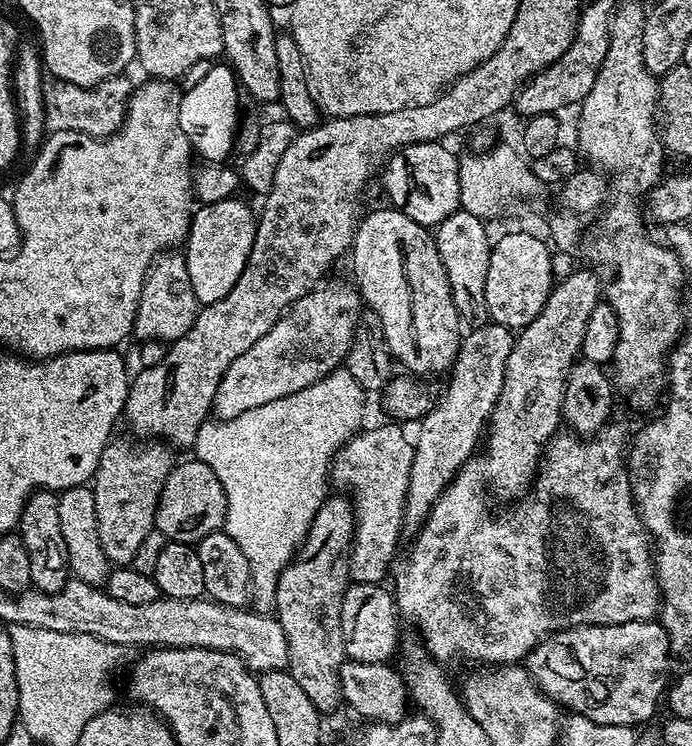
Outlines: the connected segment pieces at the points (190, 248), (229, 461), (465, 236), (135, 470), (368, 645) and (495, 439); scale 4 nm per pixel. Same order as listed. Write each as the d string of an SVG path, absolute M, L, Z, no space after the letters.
M240 198L200 204L195 209L183 254L197 305L218 302L234 290L234 282L242 278L242 270L246 270L248 255L254 246L257 219L257 213L251 212Z
M341 366L318 382L306 386L306 390L286 394L286 398L274 398L274 402L266 402L266 406L238 414L238 418L206 422L198 430L194 456L206 462L206 466L218 474L218 482L222 482L222 490L226 494L223 531L238 542L242 554L246 554L250 562L250 596L254 604L256 600L257 609L268 610L275 605L280 577L307 541L308 533L312 530L312 520L329 495L329 469L336 452L361 431L364 424L364 399L364 388L354 382L354 374L350 374L348 367Z
M458 210L450 214L450 218L437 224L434 229L436 249L450 278L450 290L456 312L469 329L481 328L489 323L486 310L486 270L490 270L493 241L488 240L488 232L484 228L487 228L485 221L478 219L474 214Z
M139 439L109 440L106 450L102 450L100 465L96 468L96 474L90 481L90 487L94 494L94 510L98 518L98 542L106 554L109 565L131 565L134 554L138 554L138 545L156 527L156 511L158 510L158 498L162 494L162 486L166 486L166 478L172 473L174 467L173 449L163 442L141 442Z
M349 583L342 602L342 626L344 639L348 642L347 659L349 660L382 664L391 661L392 655L393 657L397 655L398 645L401 643L401 621L398 619L398 609L393 593L389 589L387 592L384 587L383 583Z
M572 272L553 287L542 314L519 329L506 362L502 394L486 428L486 480L498 495L523 497L531 489L552 437L561 431L568 375L580 356L590 310L594 310L601 296L602 280L600 284L594 273Z

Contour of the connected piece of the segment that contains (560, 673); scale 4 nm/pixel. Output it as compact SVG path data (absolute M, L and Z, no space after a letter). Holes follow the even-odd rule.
M655 619L639 620L638 622L622 622L621 624L583 624L580 628L568 628L564 632L558 632L543 640L535 650L526 658L526 667L532 679L536 681L536 685L545 692L554 703L561 709L567 710L572 714L582 714L586 718L590 718L599 724L626 724L629 726L641 726L656 712L656 707L661 707L662 697L665 695L666 689L670 684L670 675L668 671L672 668L674 657L670 650L670 642L666 630ZM576 656L588 656L588 672L584 669L584 664Z

